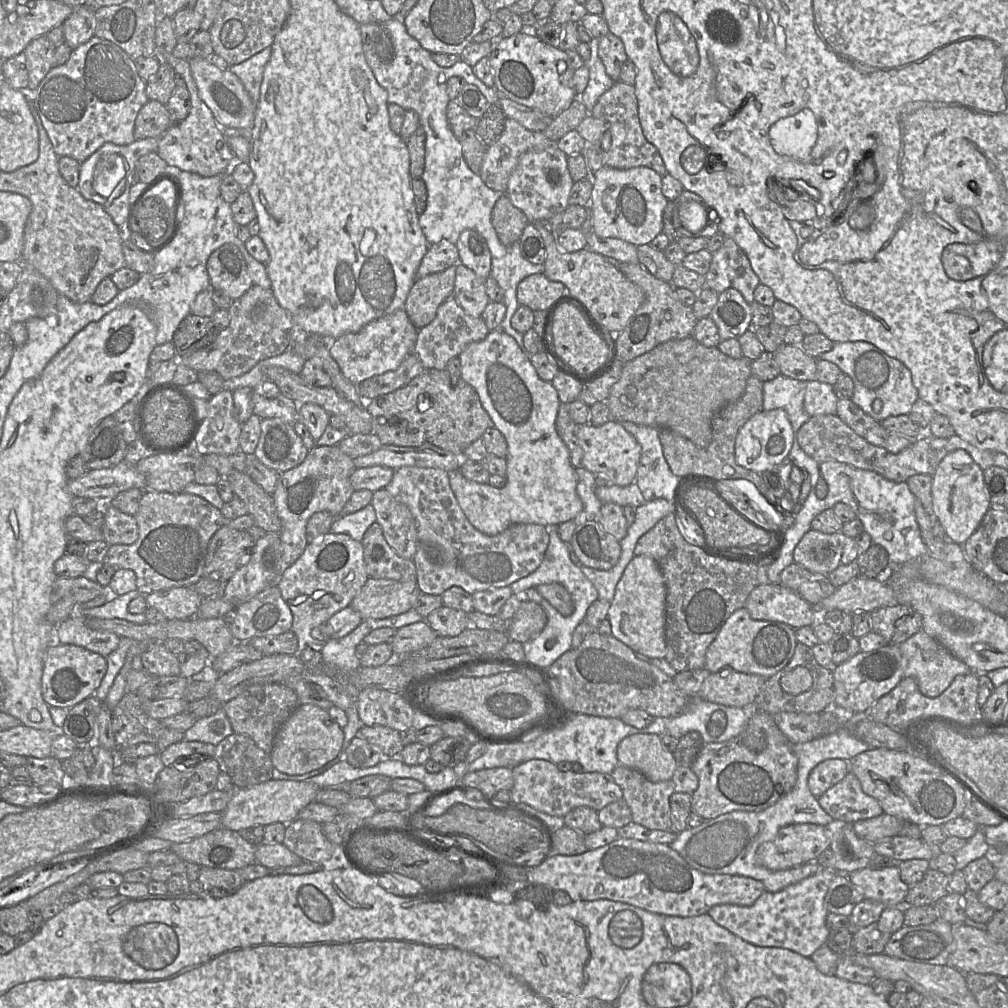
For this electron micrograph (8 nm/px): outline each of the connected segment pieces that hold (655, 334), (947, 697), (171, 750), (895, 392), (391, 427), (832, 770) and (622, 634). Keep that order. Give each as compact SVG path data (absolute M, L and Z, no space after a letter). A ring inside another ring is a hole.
M619 263L619 271L631 282L639 286L645 296L644 302L629 319L625 328L617 336L617 357L627 363L645 354L657 345L669 340L683 339L692 334L698 319L692 307L684 305L676 295L671 282L662 281L650 274L638 263Z
M973 671L958 675L950 686L939 696L930 698L923 695L918 687L917 681L913 677L904 677L899 684L890 692L879 698L868 710L869 718L885 724L903 735L915 738L925 727L935 723L948 723L958 727L979 727L983 724L982 711L978 705L979 681L977 673Z
M182 740L168 746L159 753L166 766L177 766L188 768L206 759L214 759L216 746L210 743Z
M837 342L830 351L821 354L818 359L836 364L844 374L852 379L854 393L851 400L878 422L889 416L910 414L913 404L919 398L910 370L901 361L889 356L869 342ZM875 399L880 399L883 404L879 412L872 407Z
M425 369L405 386L365 401L372 418L372 431L382 445L403 447L433 444L463 454L464 450L494 426L476 391L462 379L453 379L447 369Z
M828 759L819 763L809 774L808 786L811 793L819 798L849 771L849 762L844 759Z
M634 556L628 563L616 586L607 616L615 638L649 659L665 658L666 586L661 569L652 557Z

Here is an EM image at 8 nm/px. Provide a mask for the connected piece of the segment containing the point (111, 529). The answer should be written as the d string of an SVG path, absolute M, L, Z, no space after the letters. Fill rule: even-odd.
M103 504L104 522L103 540L108 545L131 545L139 535L139 528L134 515L119 511L110 504Z

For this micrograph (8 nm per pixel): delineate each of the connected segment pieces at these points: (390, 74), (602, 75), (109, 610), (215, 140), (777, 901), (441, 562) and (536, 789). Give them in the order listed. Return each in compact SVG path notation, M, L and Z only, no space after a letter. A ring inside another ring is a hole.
M391 18L383 22L373 22L360 25L363 51L377 82L388 92L387 101L401 106L404 110L416 112L420 126L425 131L425 163L421 180L427 189L427 202L424 212L419 215L419 225L429 245L442 239L456 244L460 234L466 230L478 232L487 242L491 252L491 272L504 291L503 303L506 306L505 317L501 330L515 339L520 349L526 352L523 345L523 333L516 331L511 325L511 318L520 306L517 301L517 286L525 277L533 274L543 274L544 264L533 264L521 255L519 241L511 246L505 246L499 240L492 225L492 210L503 195L488 188L481 177L471 171L463 154L460 141L454 136L448 119L447 105L450 98L447 95L447 80L457 76L468 84L475 85L490 104L497 104L499 94L495 88L486 86L473 72L473 67L462 60L450 67L441 67L432 59L429 51L410 36L403 22ZM421 65L425 71L413 78L412 71Z
M592 38L589 47L591 56L588 61L585 61L585 65L589 69L589 81L584 92L577 95L577 98L584 103L588 114L594 108L599 97L615 83L606 73L606 68L598 55L599 39Z
M137 590L120 595L106 604L85 610L82 615L88 619L121 619L134 624L145 624L146 616L143 614L132 614L129 612L129 603L142 596Z
M156 52L155 57L158 58L160 64L167 63L173 67L178 76L186 83L191 99L188 116L178 123L173 123L160 136L156 153L173 171L188 171L203 177L229 173L235 163L235 155L226 142L224 129L217 124L212 111L199 96L189 60L177 58L172 53L159 54Z
M822 868L780 891L763 892L751 906L719 904L711 907L707 914L715 923L753 945L785 948L810 957L829 937L825 895L835 875L835 869Z
M404 466L394 469L391 482L385 487L394 498L405 504L412 513L418 546L413 557L417 572L417 585L423 594L442 595L447 589L458 586L469 594L510 586L534 572L544 559L549 544L548 529L540 524L516 524L495 536L477 530L467 519L453 493L448 472L439 468Z
M532 759L512 768L514 785L511 797L514 805L527 804L538 811L551 816L564 817L569 811L579 806L587 806L596 811L608 804L623 799L621 788L609 774L599 772L575 773L561 771L556 764Z

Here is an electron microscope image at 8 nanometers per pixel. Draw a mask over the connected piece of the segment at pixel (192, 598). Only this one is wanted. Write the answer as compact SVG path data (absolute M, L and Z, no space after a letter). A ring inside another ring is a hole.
M174 587L146 595L145 601L167 620L184 620L195 616L204 599L190 587Z

